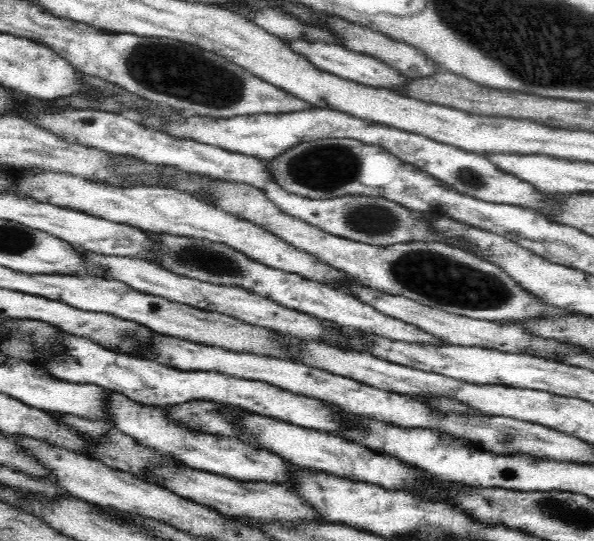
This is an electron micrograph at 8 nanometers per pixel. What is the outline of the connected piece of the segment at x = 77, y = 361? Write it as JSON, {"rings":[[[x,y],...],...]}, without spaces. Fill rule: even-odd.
{"rings":[[[64,331],[61,334],[66,343],[66,354],[62,352],[62,355],[56,355],[45,366],[45,370],[50,375],[66,382],[97,384],[146,406],[154,404],[156,407],[162,407],[188,402],[188,400],[214,401],[245,413],[270,417],[300,428],[322,431],[336,436],[341,436],[341,432],[351,425],[348,413],[340,411],[338,407],[311,396],[288,392],[261,380],[246,380],[214,371],[178,370],[158,364],[148,358],[115,354],[88,338],[74,336]]]}

